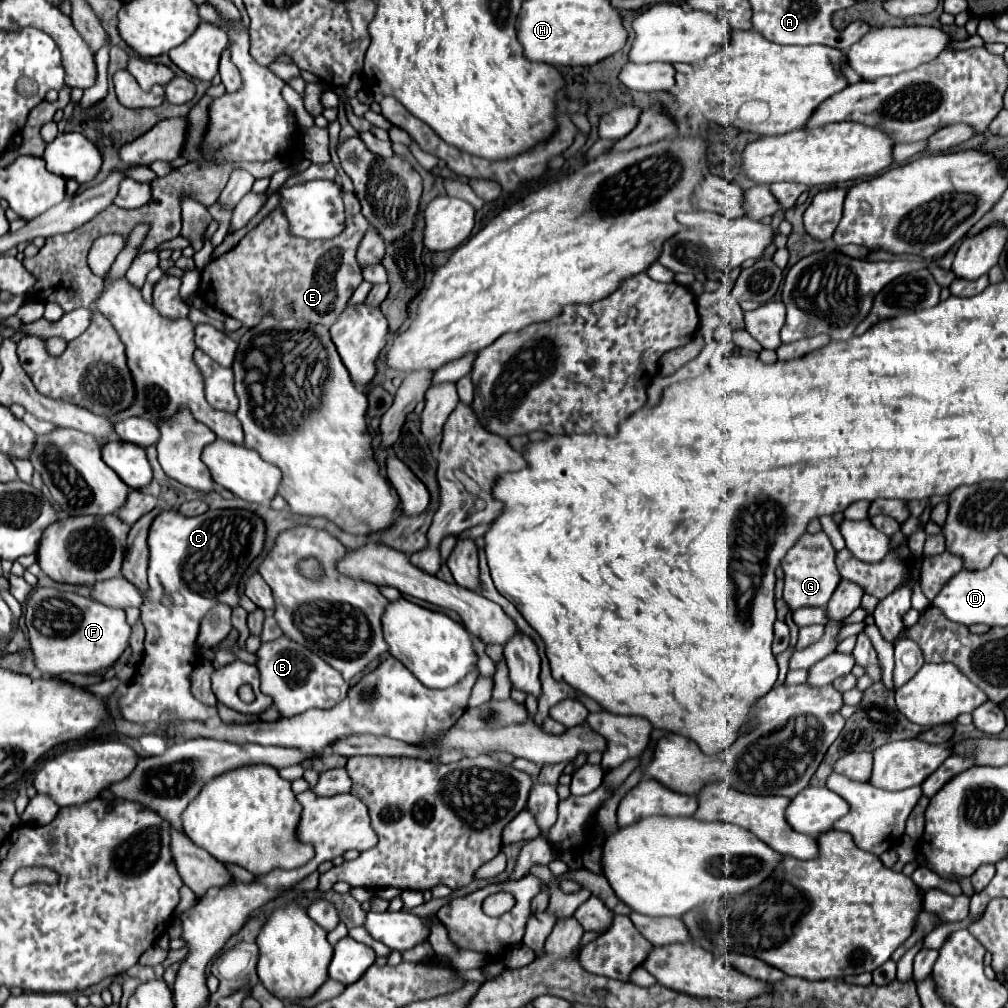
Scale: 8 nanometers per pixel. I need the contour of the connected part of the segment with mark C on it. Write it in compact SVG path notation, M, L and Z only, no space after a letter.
M164 509L156 515L156 519L152 521L150 525L150 533L148 533L148 551L150 551L150 557L148 557L148 583L150 583L150 591L146 591L146 597L144 597L144 605L140 607L142 611L142 623L146 627L146 639L144 639L144 659L142 659L142 667L138 669L138 673L134 675L132 683L126 687L124 695L120 697L120 711L124 715L124 719L132 721L132 723L172 723L172 721L206 721L210 717L216 717L218 711L216 707L204 707L204 703L192 699L192 693L190 693L190 683L188 683L188 675L192 673L194 669L194 643L196 643L196 635L198 635L198 629L200 629L200 619L204 617L204 613L208 613L208 609L212 609L216 603L228 603L232 607L238 605L238 583L244 575L244 571L248 569L248 565L260 555L264 547L264 521L252 513L252 511L244 511L244 509L210 509L206 511L204 515L198 515L198 517L186 517L182 515L178 509Z

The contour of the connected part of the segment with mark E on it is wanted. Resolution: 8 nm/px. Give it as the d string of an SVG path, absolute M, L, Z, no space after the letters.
M342 191L342 199L344 199L344 211L346 211L346 227L338 237L326 239L326 241L322 239L308 241L304 237L292 235L284 211L280 207L270 211L252 231L246 233L246 237L232 251L220 255L218 259L210 261L204 267L200 275L200 295L204 303L242 321L244 327L248 329L256 327L264 315L272 315L274 319L292 317L298 321L308 321L312 325L332 327L338 315L344 311L356 287L362 283L362 269L356 261L356 249L364 233L368 231L368 221L360 213L360 203L356 195Z

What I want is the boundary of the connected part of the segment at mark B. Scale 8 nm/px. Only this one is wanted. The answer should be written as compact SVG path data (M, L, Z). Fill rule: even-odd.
M284 635L274 641L262 643L256 651L256 657L256 667L260 671L260 691L272 697L274 707L280 711L282 717L292 717L314 707L332 709L346 697L346 691L350 687L350 683L346 683L342 675L324 659Z

